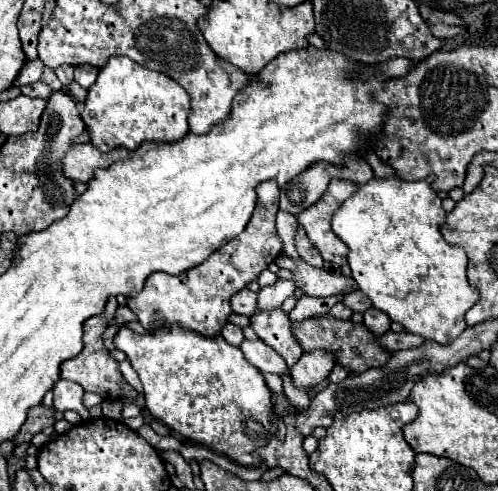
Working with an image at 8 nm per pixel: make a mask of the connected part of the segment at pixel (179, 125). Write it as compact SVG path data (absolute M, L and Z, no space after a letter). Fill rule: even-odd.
M111 57L87 93L83 121L91 145L101 153L115 147L135 151L143 141L175 143L183 139L189 133L189 111L189 95L179 83L173 83L167 75L133 63L129 57Z

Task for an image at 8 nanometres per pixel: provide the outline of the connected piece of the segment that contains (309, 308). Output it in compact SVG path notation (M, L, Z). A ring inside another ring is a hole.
M303 295L303 297L297 299L295 309L291 311L291 319L295 323L295 321L303 321L303 319L309 319L309 317L315 317L315 315L321 315L321 313L327 313L339 301L343 301L343 295L321 297L321 299L319 297L309 299L307 295Z

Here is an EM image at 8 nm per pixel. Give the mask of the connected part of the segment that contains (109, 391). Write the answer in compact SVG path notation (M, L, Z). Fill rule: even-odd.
M109 297L103 315L97 315L97 317L93 317L93 319L83 323L83 351L77 357L61 363L61 377L63 379L79 383L89 393L103 395L105 401L115 401L115 399L121 397L119 383L123 379L121 371L119 371L119 363L109 355L109 349L103 345L103 339L101 339L103 331L107 329L107 321L115 317L115 309L117 309L117 299Z

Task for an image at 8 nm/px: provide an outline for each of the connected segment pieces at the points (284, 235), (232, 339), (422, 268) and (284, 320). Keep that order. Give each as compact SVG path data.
M279 211L279 213L277 213L277 231L279 231L279 237L281 237L283 245L285 245L283 253L289 255L289 257L297 257L297 251L295 251L295 247L293 247L295 229L297 229L297 219L295 219L291 213Z
M227 323L227 325L221 329L221 335L223 335L225 341L231 343L231 345L241 345L241 343L243 343L243 331L241 331L241 327L237 327L237 325Z
M371 179L357 189L333 215L333 231L349 247L351 277L357 287L371 299L373 307L387 313L391 321L405 327L413 335L449 345L465 329L465 313L479 299L479 293L467 281L467 255L463 249L449 245L439 227L445 221L439 195L425 181Z
M281 309L255 313L251 317L251 327L269 347L273 347L287 361L289 367L295 365L303 355L297 339L293 339L291 321Z

